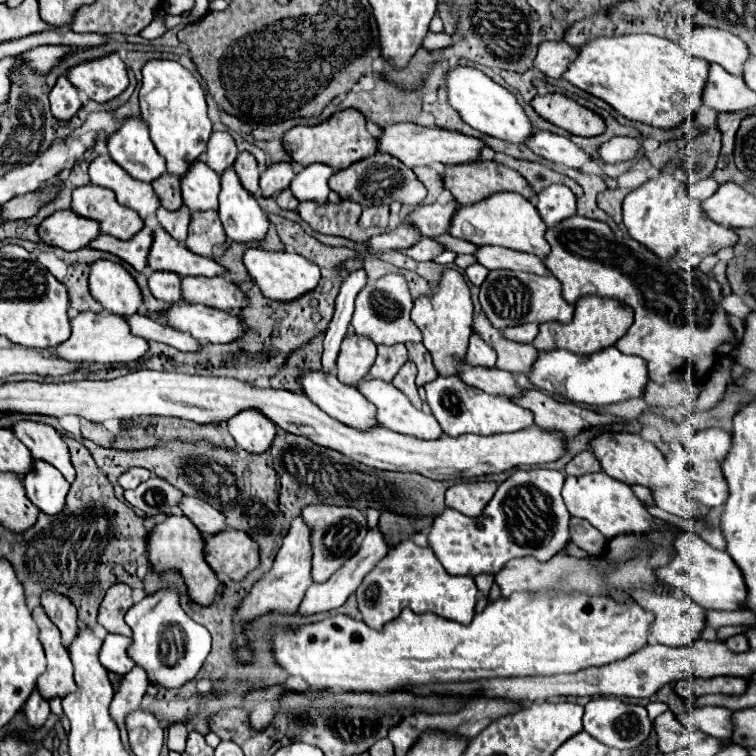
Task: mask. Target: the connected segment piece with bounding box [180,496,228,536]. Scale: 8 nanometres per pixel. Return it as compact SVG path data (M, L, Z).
M186 496L182 502L180 502L180 508L182 512L206 534L214 536L218 532L222 532L226 526L226 516L224 512L220 512L218 508L214 508L212 504L208 504L206 500L200 500L200 498L190 498Z

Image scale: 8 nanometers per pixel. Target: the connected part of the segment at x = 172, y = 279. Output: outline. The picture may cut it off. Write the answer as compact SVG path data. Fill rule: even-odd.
M152 272L148 278L148 286L154 298L162 298L168 304L180 300L180 276L174 272Z

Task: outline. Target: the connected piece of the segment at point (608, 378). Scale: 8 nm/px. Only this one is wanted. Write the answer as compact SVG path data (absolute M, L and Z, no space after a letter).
M616 346L604 348L592 356L576 356L568 350L552 350L538 356L532 366L530 382L544 392L560 394L566 400L588 404L588 406L606 406L624 402L630 398L640 398L650 382L648 368L640 356L622 354Z

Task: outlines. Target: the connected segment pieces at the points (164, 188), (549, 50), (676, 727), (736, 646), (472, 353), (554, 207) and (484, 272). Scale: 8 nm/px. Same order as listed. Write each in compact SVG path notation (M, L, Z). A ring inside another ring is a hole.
M162 174L160 178L156 178L152 182L152 188L156 192L156 196L160 198L160 204L168 210L176 210L182 206L182 196L180 196L180 184L178 184L178 176L172 174Z
M540 42L538 54L534 58L534 68L550 78L560 78L568 68L576 50L564 42Z
M666 710L664 714L658 716L654 730L658 734L658 750L664 754L676 752L676 750L686 748L700 740L698 734L694 730L688 730L670 710Z
M736 634L736 636L728 638L726 642L728 642L730 650L734 650L734 652L742 652L742 650L746 652L746 650L750 648L750 644L748 644L748 640L746 640L746 636L744 636L744 634Z
M472 332L470 342L468 342L468 352L466 352L466 360L470 364L484 364L484 366L494 366L496 362L496 352L492 352L492 348L480 338L480 334Z
M552 184L538 194L536 208L546 226L554 226L576 214L576 196L568 186Z
M472 264L472 266L468 266L466 268L466 276L468 276L468 280L472 282L472 284L476 284L476 286L480 286L482 282L484 282L484 278L488 276L488 268L484 268L482 264Z

